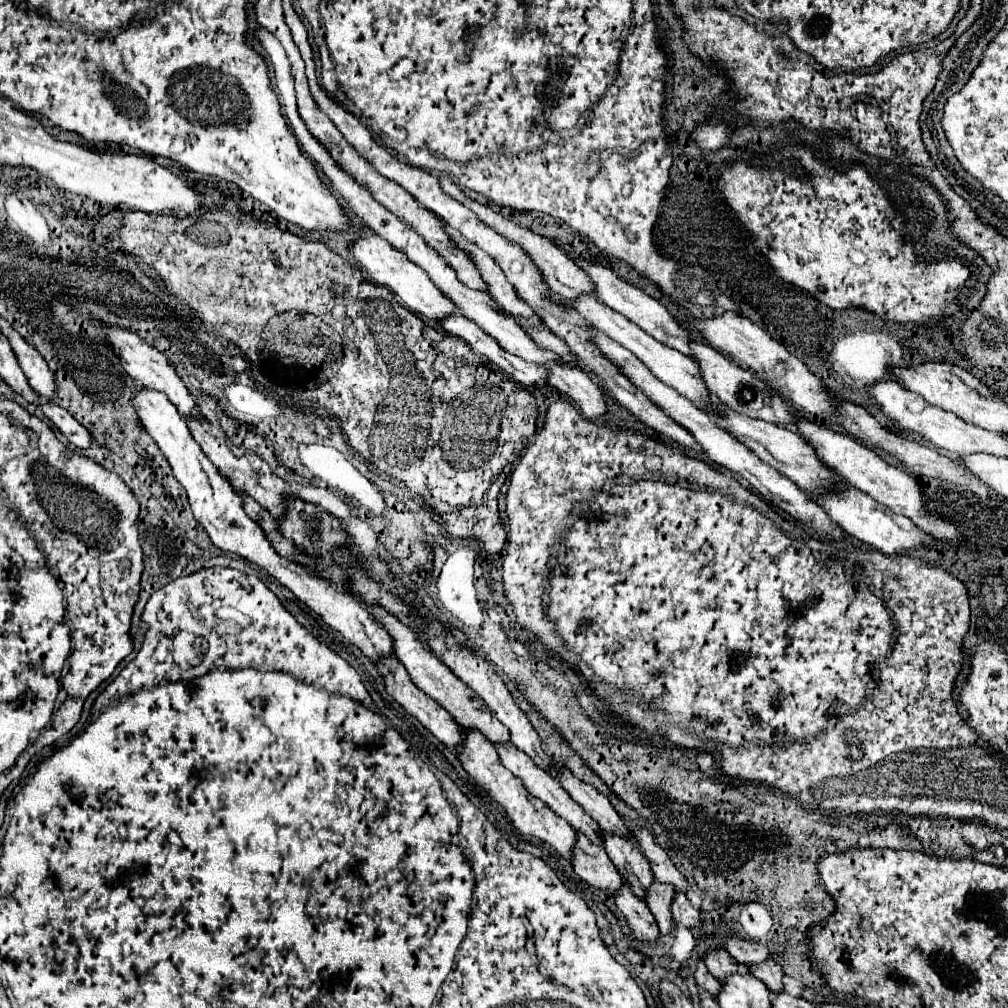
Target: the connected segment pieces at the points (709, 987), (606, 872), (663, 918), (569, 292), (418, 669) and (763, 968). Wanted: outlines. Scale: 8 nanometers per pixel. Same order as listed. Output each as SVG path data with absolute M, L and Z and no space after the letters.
M698 961L698 969L696 969L696 983L698 983L698 987L700 987L700 989L704 989L706 993L714 995L714 999L718 999L718 991L722 991L722 983L720 983L718 979L714 979L714 977L708 973L708 969L706 969L704 961Z
M578 833L574 847L574 873L592 887L598 887L608 897L616 897L624 885L624 879L616 871L614 863L608 859L606 851L592 845L584 835Z
M656 881L648 887L646 905L654 913L662 935L670 935L672 927L674 927L674 917L672 917L672 911L670 911L672 899L674 899L674 887L662 885L662 883L656 883Z
M442 175L442 177L440 177L440 187L442 187L450 197L458 199L464 207L468 207L470 211L474 211L474 213L478 215L478 219L482 219L482 223L486 223L490 229L498 231L498 235L502 235L504 239L510 239L510 241L518 243L520 247L524 247L522 251L526 251L526 253L530 255L530 259L534 259L534 265L542 271L544 281L546 281L558 295L562 295L566 301L570 301L570 297L576 297L576 293L578 293L578 295L580 295L580 293L594 293L592 287L590 287L590 283L588 283L588 279L586 279L586 275L580 273L580 269L574 267L574 265L568 261L568 257L566 257L552 241L548 241L546 237L538 235L538 233L534 233L534 231L530 231L530 229L526 229L526 227L520 227L520 225L512 223L508 217L504 217L504 215L492 211L488 205L482 205L482 203L470 199L468 195L464 195L464 193L460 191L460 187L458 187L448 175Z
M372 607L370 613L376 617L376 621L380 625L386 627L386 631L392 635L394 639L394 649L398 659L404 663L406 671L410 673L412 681L416 683L416 687L420 687L426 695L430 695L438 705L442 705L452 719L460 725L460 729L468 731L470 727L474 727L474 731L482 731L482 735L486 735L486 739L490 739L490 743L508 743L510 735L506 731L506 727L496 719L494 711L490 711L490 707L486 707L486 703L482 703L482 699L478 695L474 695L474 691L470 691L466 687L466 683L462 683L432 651L428 651L414 635L414 631L406 625L402 625L396 617L388 615L384 609L380 607Z
M766 959L758 965L750 965L750 973L754 977L758 977L772 993L782 993L784 991L784 985L782 985L784 969L774 959Z

